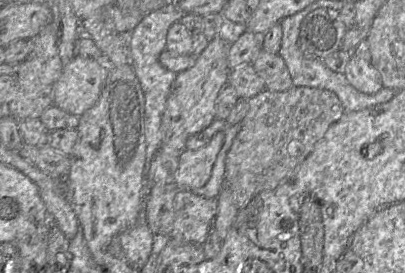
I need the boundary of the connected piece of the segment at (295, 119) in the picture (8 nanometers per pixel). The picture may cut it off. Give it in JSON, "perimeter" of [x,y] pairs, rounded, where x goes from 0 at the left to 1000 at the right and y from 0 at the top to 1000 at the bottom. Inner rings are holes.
{"perimeter":[[[721,315],[701,337],[654,326],[615,363],[612,407],[556,582],[551,692],[570,703],[583,758],[605,758],[640,707],[714,656],[849,410],[827,341],[753,315]]]}

